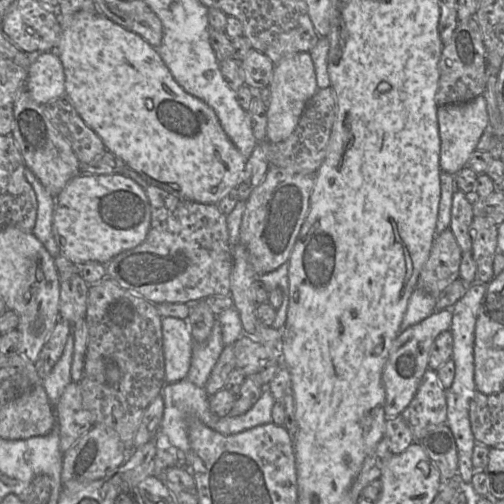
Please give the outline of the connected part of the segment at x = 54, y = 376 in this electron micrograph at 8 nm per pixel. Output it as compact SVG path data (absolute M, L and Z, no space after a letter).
M71 333L66 341L63 354L52 368L50 374L42 380L49 402L56 406L66 386L73 381L71 378L71 366L74 352L74 336Z

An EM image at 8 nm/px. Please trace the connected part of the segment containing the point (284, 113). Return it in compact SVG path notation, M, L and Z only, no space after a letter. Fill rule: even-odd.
M299 52L283 58L274 65L269 84L271 102L267 108L266 140L279 143L295 130L307 102L318 90L314 64L309 52Z

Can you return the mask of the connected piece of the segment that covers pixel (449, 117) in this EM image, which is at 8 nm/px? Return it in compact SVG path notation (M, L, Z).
M484 96L460 104L446 104L437 107L439 133L439 165L444 172L455 175L467 163L476 150L477 143L489 124L487 104Z

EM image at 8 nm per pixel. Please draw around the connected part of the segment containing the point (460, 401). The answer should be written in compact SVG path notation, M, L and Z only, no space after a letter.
M472 283L465 294L451 308L452 320L449 331L453 337L452 359L455 365L455 375L451 386L446 389L447 420L446 424L452 431L458 451L458 476L464 488L468 488L474 473L472 453L476 440L471 430L469 407L476 391L474 382L474 340L475 325L481 300L488 283Z

